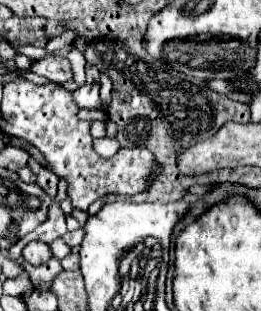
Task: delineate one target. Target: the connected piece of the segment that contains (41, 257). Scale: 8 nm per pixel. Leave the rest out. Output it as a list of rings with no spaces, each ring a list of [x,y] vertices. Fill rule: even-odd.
[[[29,242],[25,248],[23,248],[23,258],[33,264],[33,266],[39,266],[43,262],[47,262],[51,258],[51,250],[45,242]]]

